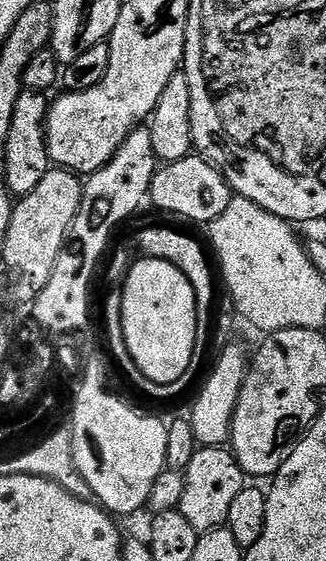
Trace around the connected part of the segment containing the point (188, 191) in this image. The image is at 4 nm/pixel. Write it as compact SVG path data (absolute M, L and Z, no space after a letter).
M194 153L186 159L159 166L148 196L151 204L154 202L160 210L167 211L170 215L179 215L182 218L179 220L190 225L213 223L220 217L220 213L224 213L224 209L228 209L231 198L230 186L221 171Z

